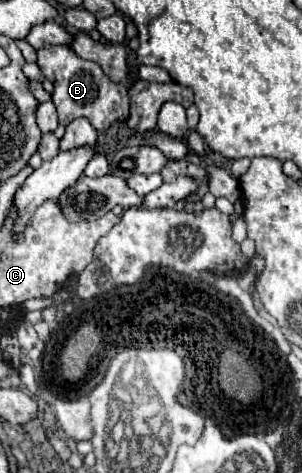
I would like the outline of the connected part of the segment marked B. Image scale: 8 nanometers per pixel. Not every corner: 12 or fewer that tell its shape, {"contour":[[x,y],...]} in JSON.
{"contour":[[70,47],[38,49],[60,125],[128,117],[128,87]]}

